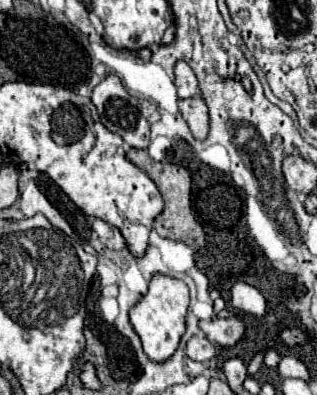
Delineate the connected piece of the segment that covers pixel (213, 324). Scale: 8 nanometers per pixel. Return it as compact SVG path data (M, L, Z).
M230 316L226 320L212 318L208 322L200 322L200 330L204 330L210 342L216 342L220 346L234 346L244 334L244 324L236 316Z

